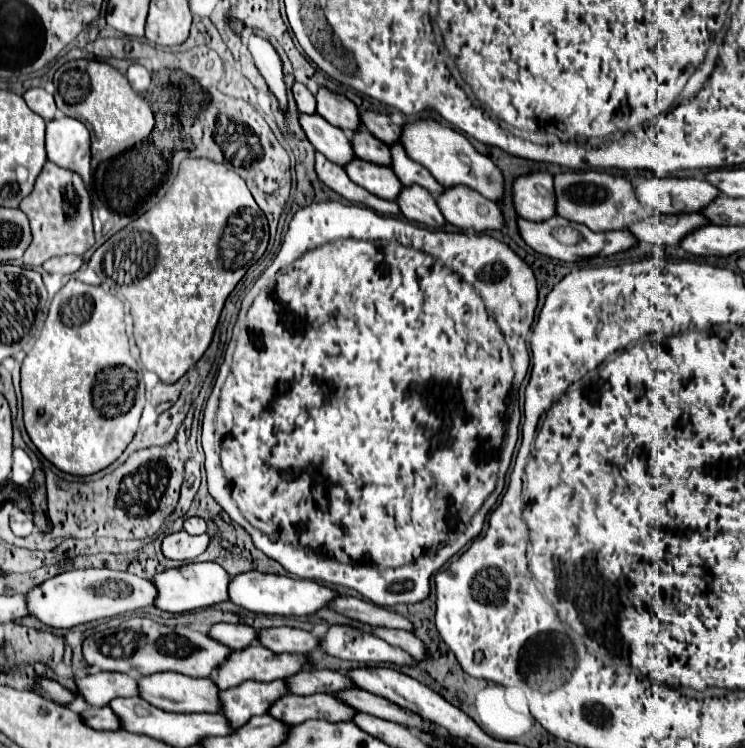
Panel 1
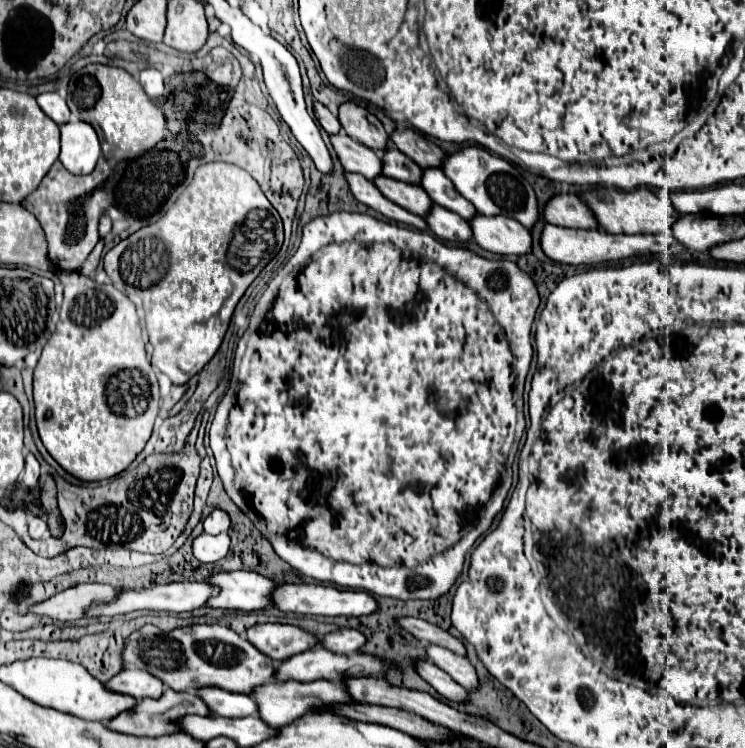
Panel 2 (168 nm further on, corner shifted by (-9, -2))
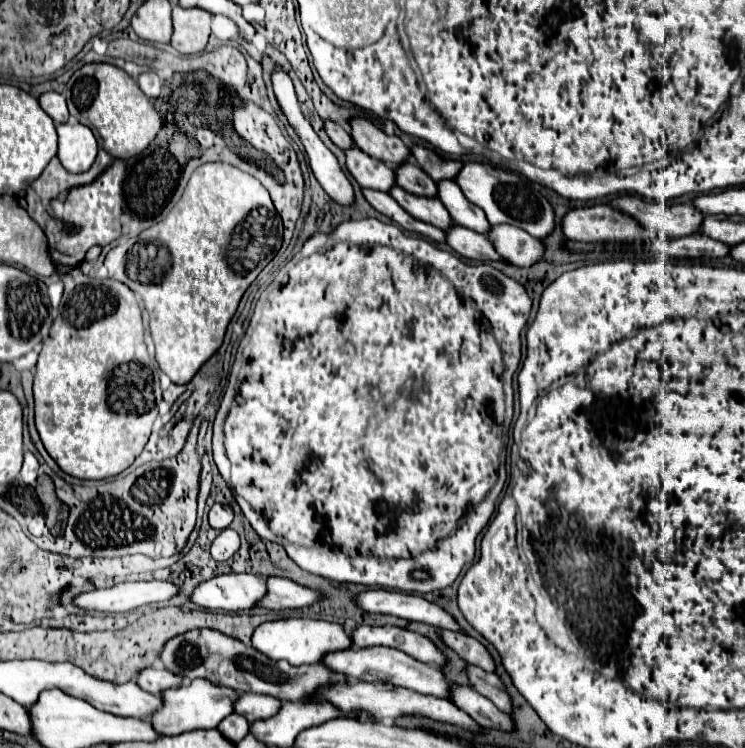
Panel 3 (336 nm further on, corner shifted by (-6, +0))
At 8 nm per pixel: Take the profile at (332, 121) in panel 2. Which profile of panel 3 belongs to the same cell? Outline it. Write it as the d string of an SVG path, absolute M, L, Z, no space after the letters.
M323 120L323 124L325 124L327 136L329 136L329 138L333 140L333 144L337 144L341 150L347 150L347 148L353 146L351 136L343 130L341 124L333 124L333 120Z

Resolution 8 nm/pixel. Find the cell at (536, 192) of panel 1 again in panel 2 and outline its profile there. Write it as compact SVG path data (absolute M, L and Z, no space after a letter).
M558 194L554 196L544 210L544 218L548 224L576 230L600 230L600 224L586 202L582 202L574 194Z

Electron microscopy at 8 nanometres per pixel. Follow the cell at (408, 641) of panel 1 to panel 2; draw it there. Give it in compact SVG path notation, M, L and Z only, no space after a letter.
M428 644L426 646L426 652L428 652L428 658L438 668L442 668L444 672L448 672L460 686L464 686L468 690L476 690L476 686L480 682L478 682L476 668L472 666L472 662L468 658L458 656L458 654L452 654L448 648L434 646L434 644Z

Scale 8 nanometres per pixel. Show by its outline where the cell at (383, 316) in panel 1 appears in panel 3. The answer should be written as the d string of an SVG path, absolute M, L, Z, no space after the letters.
M377 218L341 222L331 234L315 232L303 244L299 256L295 254L291 262L287 262L279 270L275 280L263 290L261 298L255 304L249 328L240 341L243 364L237 374L235 388L228 380L228 386L213 422L214 462L226 483L231 471L229 480L231 492L239 502L245 518L257 530L257 534L261 538L281 544L287 556L299 568L335 582L353 582L419 594L443 590L451 586L461 574L463 566L475 558L475 538L487 526L495 510L495 502L506 485L508 441L503 447L503 438L507 432L505 429L510 426L514 415L512 380L521 360L521 330L527 324L533 300L517 280L505 276L501 270L489 264L467 264L461 258L453 256L451 252L433 246L425 238L405 236L397 226L383 224Z

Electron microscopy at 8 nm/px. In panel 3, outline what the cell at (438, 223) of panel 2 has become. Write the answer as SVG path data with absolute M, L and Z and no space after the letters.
M453 224L453 228L445 230L447 236L447 244L461 256L469 258L469 260L481 260L481 262L489 262L489 260L501 260L501 256L495 252L495 248L491 246L491 242L487 240L487 236L473 232L465 226Z

